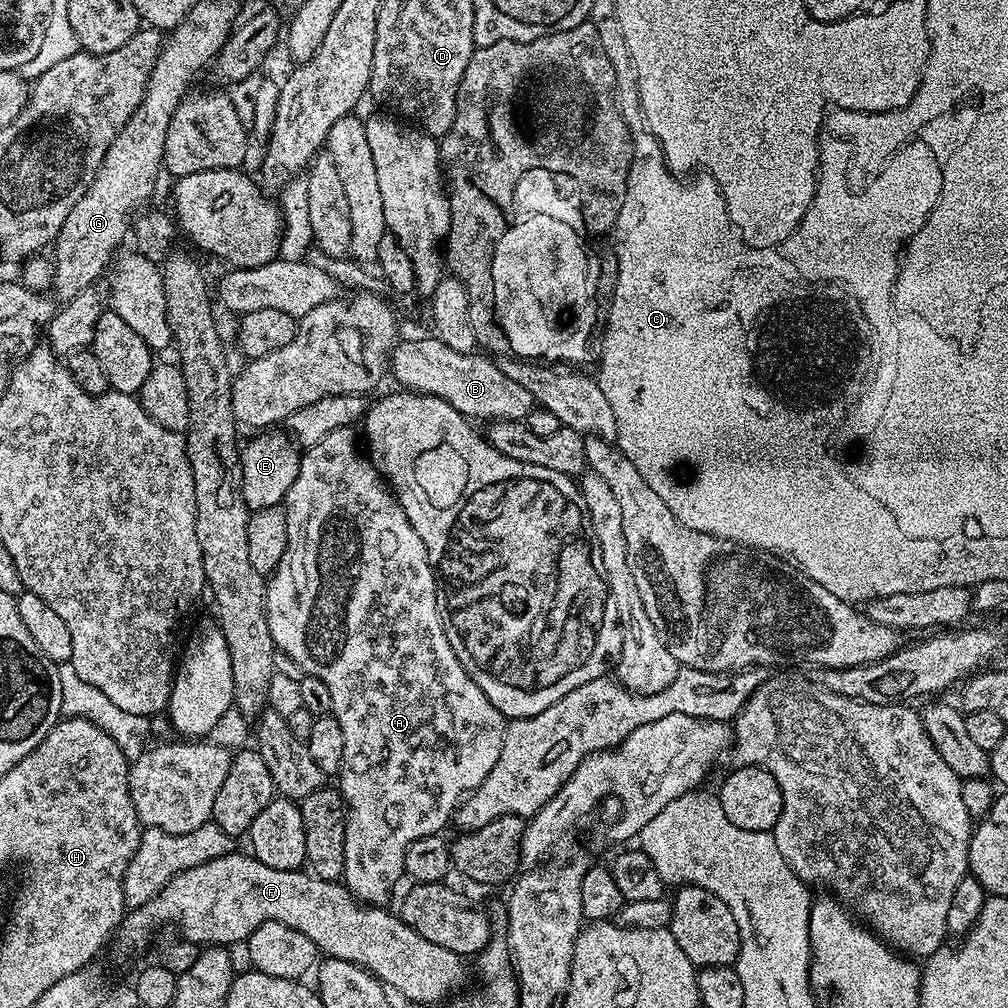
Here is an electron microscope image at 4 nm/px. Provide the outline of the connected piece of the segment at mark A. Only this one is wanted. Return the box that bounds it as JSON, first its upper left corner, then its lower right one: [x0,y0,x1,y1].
[264,428,506,906]

